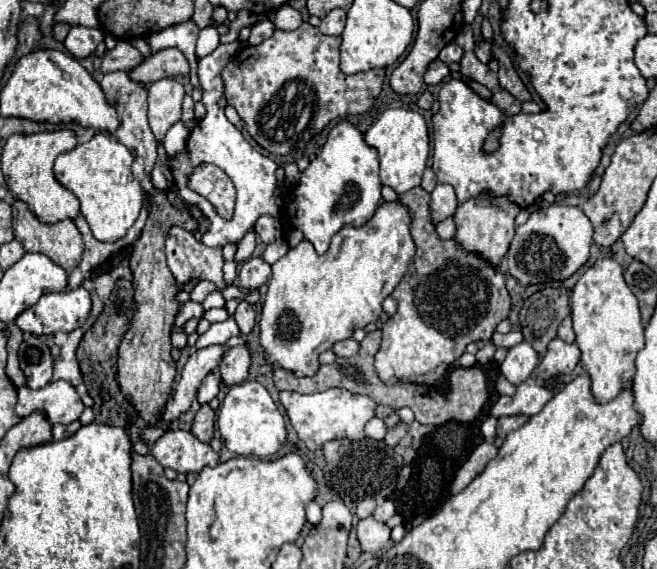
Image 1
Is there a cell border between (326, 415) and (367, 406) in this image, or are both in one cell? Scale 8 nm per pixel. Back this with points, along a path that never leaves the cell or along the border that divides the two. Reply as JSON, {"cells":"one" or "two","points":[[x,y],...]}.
{"cells":"one","points":[[346,410]]}

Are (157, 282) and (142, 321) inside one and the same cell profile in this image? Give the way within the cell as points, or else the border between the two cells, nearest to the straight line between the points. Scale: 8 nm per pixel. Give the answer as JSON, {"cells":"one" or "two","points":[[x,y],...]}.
{"cells":"one","points":[[152,312]]}

